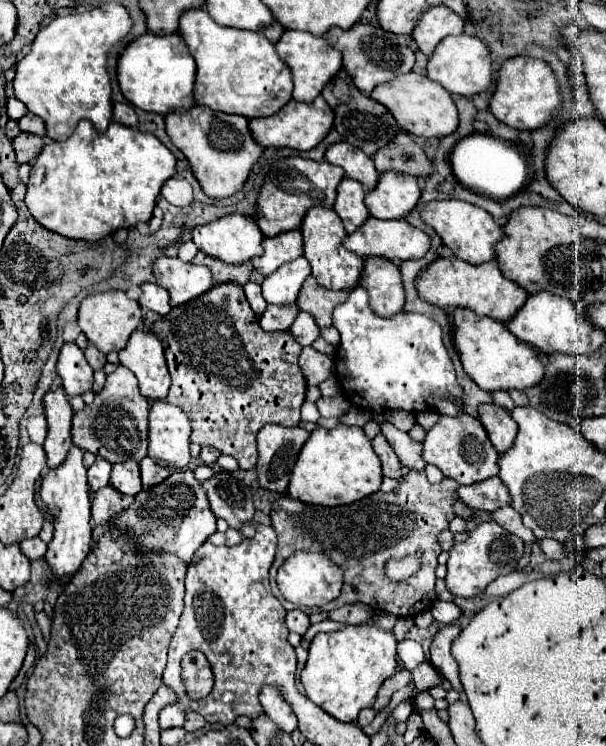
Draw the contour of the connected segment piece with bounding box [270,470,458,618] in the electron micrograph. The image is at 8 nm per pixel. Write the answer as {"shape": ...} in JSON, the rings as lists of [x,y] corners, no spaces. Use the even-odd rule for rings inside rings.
{"shape":[[[410,470],[408,476],[402,478],[398,488],[394,488],[390,494],[374,492],[372,496],[366,496],[366,498],[362,498],[358,502],[344,504],[344,506],[334,506],[334,508],[306,504],[302,500],[290,498],[288,494],[280,494],[276,498],[276,502],[272,504],[272,512],[270,512],[272,526],[274,526],[274,530],[278,534],[278,552],[276,552],[276,560],[274,560],[272,568],[270,568],[270,586],[272,586],[273,595],[280,602],[284,598],[277,587],[276,570],[294,552],[308,550],[308,552],[322,552],[322,554],[326,554],[344,572],[342,594],[336,600],[332,600],[328,606],[322,608],[326,612],[334,610],[334,608],[338,608],[342,604],[354,604],[354,602],[364,602],[364,604],[368,604],[370,608],[374,608],[378,612],[390,612],[394,616],[398,616],[398,618],[414,618],[416,614],[420,614],[424,610],[430,610],[432,604],[436,602],[436,590],[434,590],[434,584],[436,584],[434,570],[438,566],[436,558],[442,552],[438,542],[436,542],[436,536],[438,536],[438,532],[446,530],[448,522],[454,518],[452,504],[456,500],[456,496],[454,496],[456,488],[458,488],[458,484],[454,480],[450,480],[450,478],[444,478],[440,484],[430,484],[424,470]],[[414,554],[420,554],[420,570],[414,576],[396,582],[396,580],[390,580],[384,574],[384,568],[386,568],[388,560],[414,556]]]}

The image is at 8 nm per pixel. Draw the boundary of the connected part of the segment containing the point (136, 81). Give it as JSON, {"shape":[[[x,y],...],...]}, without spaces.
{"shape":[[[146,32],[126,46],[118,60],[118,84],[130,104],[156,114],[188,112],[194,106],[196,62],[180,34],[156,36]]]}

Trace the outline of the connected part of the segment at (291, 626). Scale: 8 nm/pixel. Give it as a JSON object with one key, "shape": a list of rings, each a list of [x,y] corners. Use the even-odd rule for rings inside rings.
{"shape":[[[292,610],[292,612],[286,614],[286,628],[290,632],[296,632],[296,634],[302,636],[308,630],[308,626],[310,626],[310,622],[308,622],[308,616],[304,612]]]}

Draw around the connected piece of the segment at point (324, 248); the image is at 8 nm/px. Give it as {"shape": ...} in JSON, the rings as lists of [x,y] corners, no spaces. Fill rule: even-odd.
{"shape":[[[310,208],[306,212],[306,220],[302,222],[302,236],[306,240],[304,248],[304,258],[312,266],[312,276],[318,280],[318,284],[326,290],[352,290],[360,286],[362,274],[364,274],[364,260],[360,256],[354,256],[352,252],[346,252],[342,246],[342,240],[346,238],[346,228],[340,220],[340,216],[334,210],[328,208]]]}

